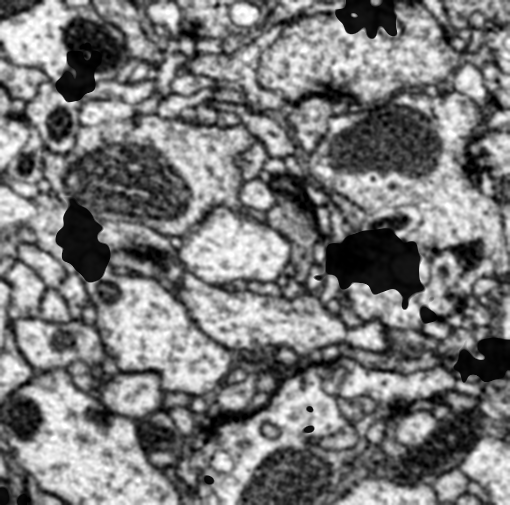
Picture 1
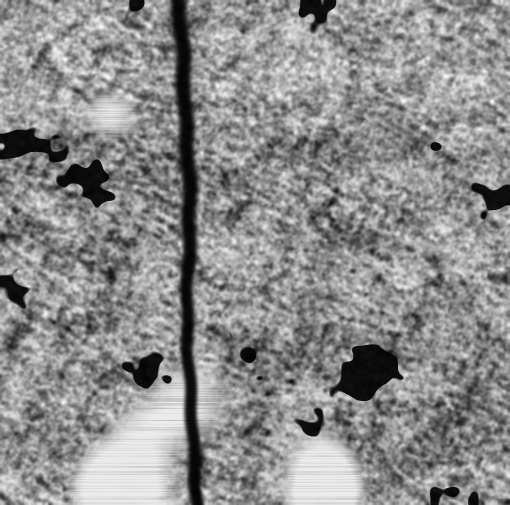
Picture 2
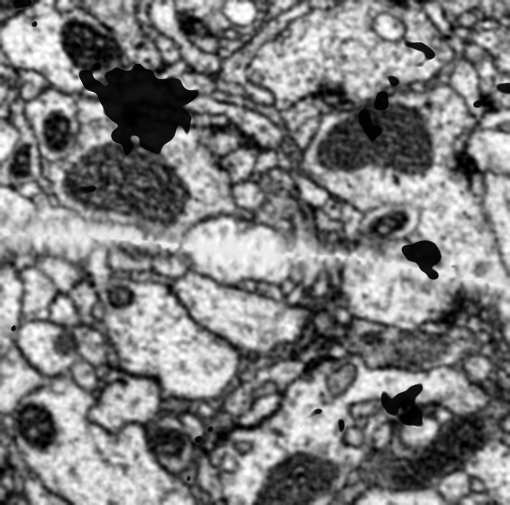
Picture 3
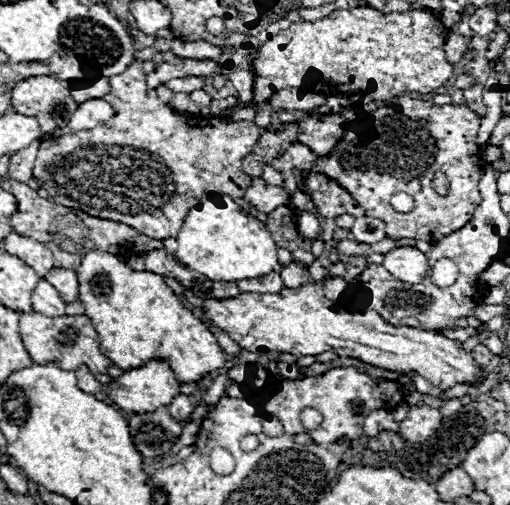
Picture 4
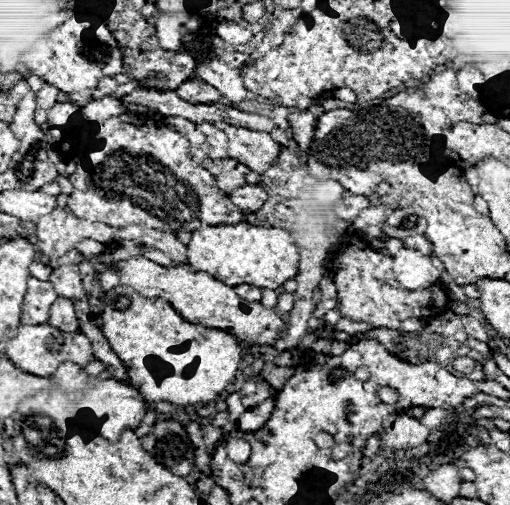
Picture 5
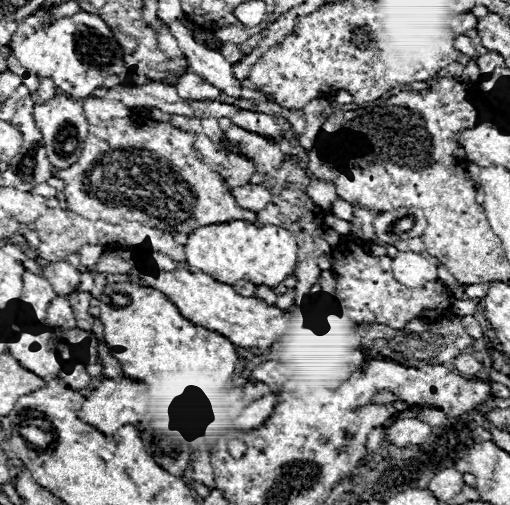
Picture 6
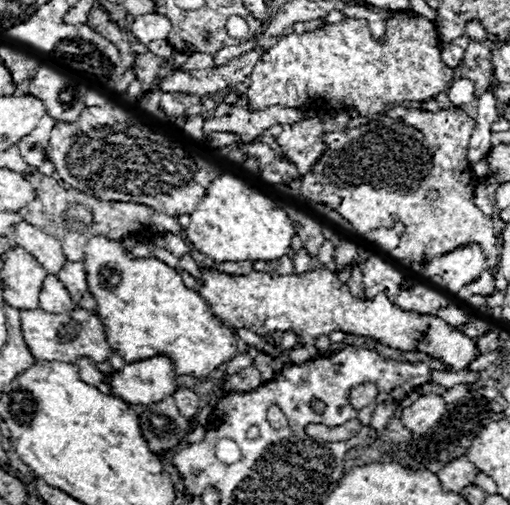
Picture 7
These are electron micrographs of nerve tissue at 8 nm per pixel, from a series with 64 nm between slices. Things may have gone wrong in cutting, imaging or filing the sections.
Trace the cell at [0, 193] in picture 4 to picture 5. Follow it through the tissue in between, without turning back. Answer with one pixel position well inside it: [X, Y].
[25, 205]

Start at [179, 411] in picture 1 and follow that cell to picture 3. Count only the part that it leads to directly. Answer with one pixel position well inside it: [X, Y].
[193, 426]

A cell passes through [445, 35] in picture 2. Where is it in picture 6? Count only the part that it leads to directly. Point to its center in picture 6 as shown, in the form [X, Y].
[458, 25]

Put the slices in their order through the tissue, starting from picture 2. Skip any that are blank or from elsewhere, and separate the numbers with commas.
2, 5, 6, 3, 1, 7, 4

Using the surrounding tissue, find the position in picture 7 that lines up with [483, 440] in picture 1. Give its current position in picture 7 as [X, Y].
[490, 427]

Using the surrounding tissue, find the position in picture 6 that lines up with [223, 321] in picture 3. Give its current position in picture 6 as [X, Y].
[217, 320]

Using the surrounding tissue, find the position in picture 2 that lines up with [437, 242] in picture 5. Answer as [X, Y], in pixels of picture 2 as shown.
[430, 243]

